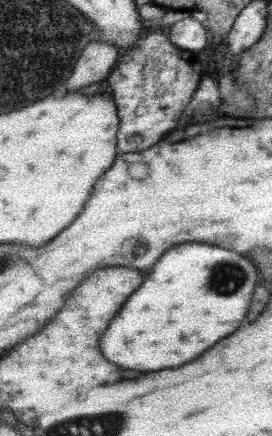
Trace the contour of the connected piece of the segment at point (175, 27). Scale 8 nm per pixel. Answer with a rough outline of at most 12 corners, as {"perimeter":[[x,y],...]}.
{"perimeter":[[192,17],[172,24],[167,39],[195,54],[209,46],[204,26]]}

